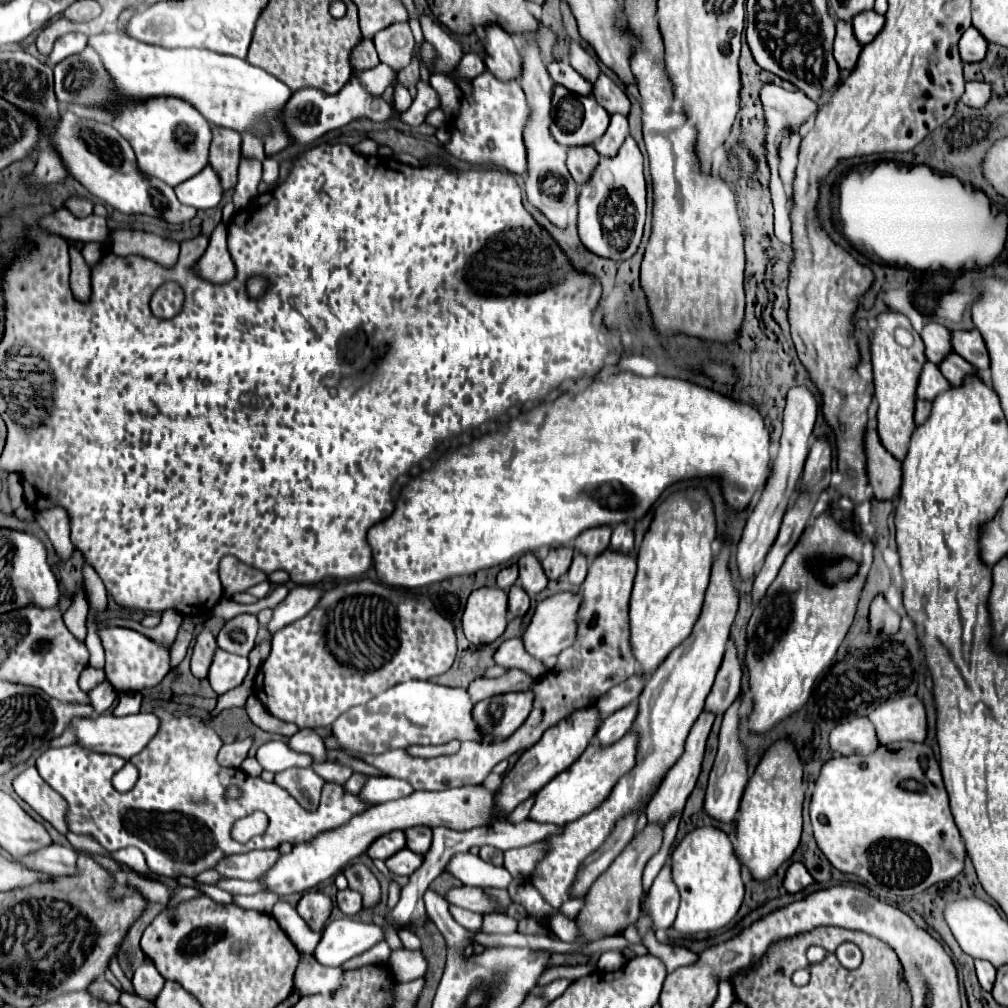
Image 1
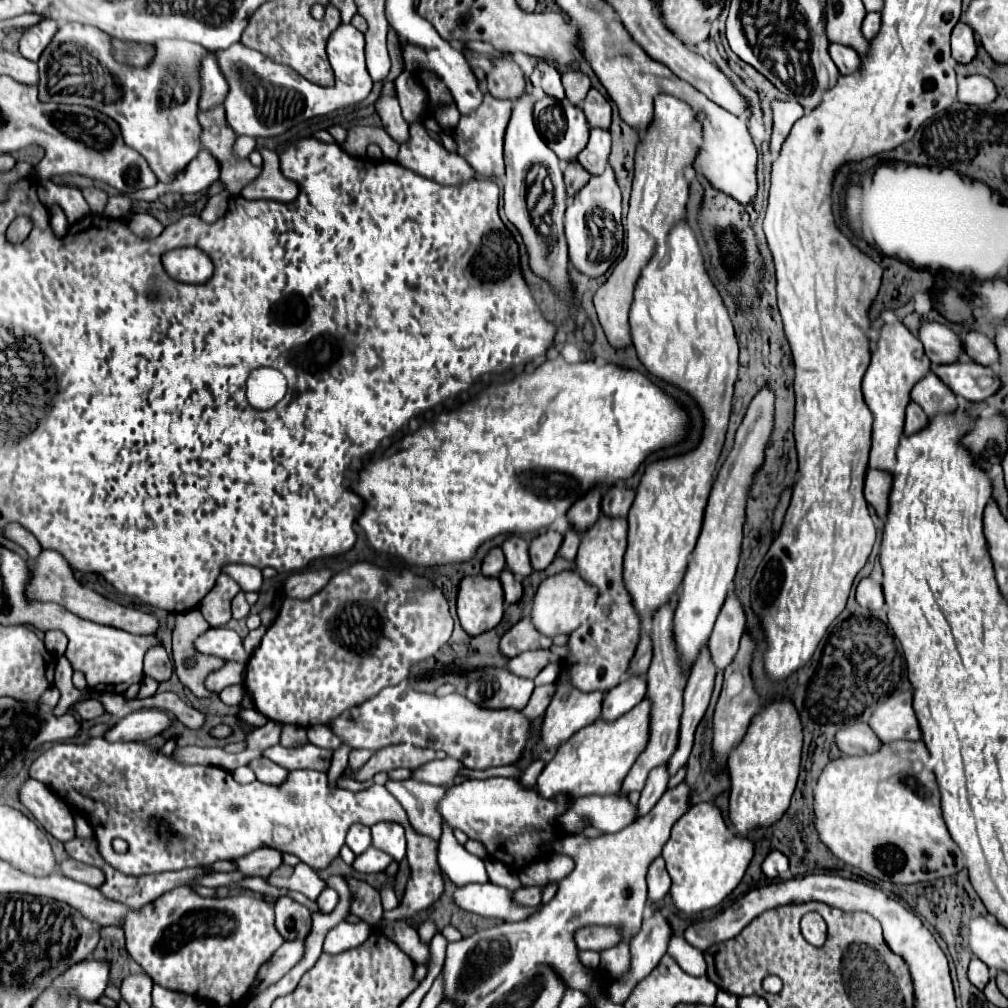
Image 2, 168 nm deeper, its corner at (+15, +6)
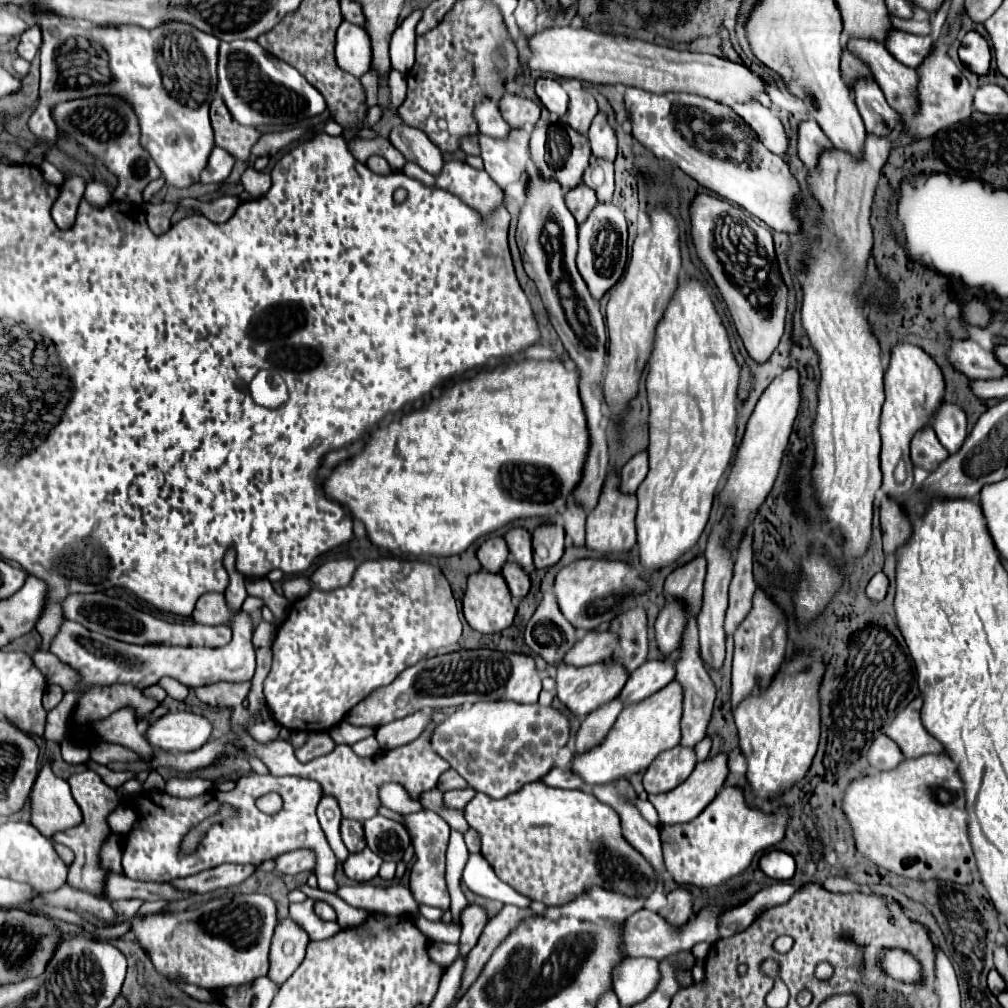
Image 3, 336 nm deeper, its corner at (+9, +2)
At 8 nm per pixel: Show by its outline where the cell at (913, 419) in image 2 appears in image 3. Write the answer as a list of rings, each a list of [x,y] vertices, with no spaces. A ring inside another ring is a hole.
[[[925,425],[921,431],[917,431],[911,441],[911,461],[915,467],[921,467],[925,471],[935,469],[947,455],[947,449],[935,437],[931,425]]]

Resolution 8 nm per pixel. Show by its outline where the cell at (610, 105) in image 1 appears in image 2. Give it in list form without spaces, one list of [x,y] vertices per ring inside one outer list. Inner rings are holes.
[[[591,89],[589,95],[585,97],[583,113],[587,117],[589,127],[609,129],[609,125],[611,125],[611,105],[597,89]]]

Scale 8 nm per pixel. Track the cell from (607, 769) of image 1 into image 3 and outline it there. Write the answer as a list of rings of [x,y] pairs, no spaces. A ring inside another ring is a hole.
[[[671,681],[667,687],[659,689],[645,701],[633,705],[631,709],[623,709],[617,721],[613,723],[611,731],[599,745],[595,745],[585,753],[573,755],[571,773],[581,777],[585,785],[611,785],[619,779],[631,777],[633,773],[645,771],[659,753],[679,745],[681,701],[683,701],[683,693],[679,683]]]

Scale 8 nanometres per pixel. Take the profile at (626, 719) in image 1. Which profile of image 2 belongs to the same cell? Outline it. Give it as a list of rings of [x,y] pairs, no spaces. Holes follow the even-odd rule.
[[[631,675],[629,679],[621,681],[617,687],[605,693],[601,717],[607,721],[615,721],[617,717],[631,711],[645,697],[645,691],[647,691],[645,677]]]

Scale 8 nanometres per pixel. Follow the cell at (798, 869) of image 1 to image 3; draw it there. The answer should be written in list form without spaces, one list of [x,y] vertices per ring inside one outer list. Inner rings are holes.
[[[769,851],[759,859],[761,871],[777,881],[789,881],[795,873],[795,861],[789,853],[785,851]]]

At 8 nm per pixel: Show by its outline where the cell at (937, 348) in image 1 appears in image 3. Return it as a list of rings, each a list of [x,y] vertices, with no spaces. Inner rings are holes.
[[[971,339],[953,341],[947,351],[947,359],[953,369],[961,371],[969,379],[995,379],[1007,373],[1007,369],[995,361],[991,351],[985,351]]]

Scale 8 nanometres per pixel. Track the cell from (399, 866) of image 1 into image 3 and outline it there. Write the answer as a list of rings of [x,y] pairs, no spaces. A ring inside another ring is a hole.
[[[365,847],[361,853],[349,855],[349,859],[343,863],[343,869],[349,879],[365,883],[379,873],[381,863],[383,859],[379,859],[379,855],[375,855],[369,847]]]

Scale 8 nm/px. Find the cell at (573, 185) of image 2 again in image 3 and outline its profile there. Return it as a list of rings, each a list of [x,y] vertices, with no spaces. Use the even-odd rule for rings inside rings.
[[[581,183],[579,187],[573,187],[567,195],[565,195],[565,203],[569,207],[569,211],[573,213],[573,217],[577,219],[577,223],[583,223],[589,215],[589,211],[595,207],[597,203],[597,195],[595,191],[591,191],[585,183]]]

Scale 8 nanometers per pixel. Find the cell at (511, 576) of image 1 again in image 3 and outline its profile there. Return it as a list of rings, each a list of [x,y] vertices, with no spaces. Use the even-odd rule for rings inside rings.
[[[491,537],[487,539],[479,551],[477,551],[477,557],[483,565],[485,571],[489,573],[501,573],[503,565],[507,563],[509,559],[509,551],[507,551],[507,543],[503,537]]]

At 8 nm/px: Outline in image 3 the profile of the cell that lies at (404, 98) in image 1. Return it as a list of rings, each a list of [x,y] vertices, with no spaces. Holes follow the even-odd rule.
[[[401,123],[401,125],[397,125],[397,127],[391,129],[389,141],[391,141],[391,145],[395,149],[399,149],[403,153],[403,157],[407,161],[417,163],[419,167],[423,167],[429,173],[439,173],[441,171],[443,155],[429,141],[429,137],[423,131]]]

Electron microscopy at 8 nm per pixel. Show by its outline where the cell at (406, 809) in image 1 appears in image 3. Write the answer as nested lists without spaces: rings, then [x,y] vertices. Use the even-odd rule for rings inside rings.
[[[533,781],[515,791],[515,795],[507,795],[503,799],[491,799],[489,795],[477,793],[463,809],[463,815],[469,827],[479,833],[481,855],[495,869],[497,877],[533,901],[563,905],[583,893],[589,885],[601,885],[617,893],[643,897],[657,887],[651,865],[629,843],[625,843],[617,811],[611,805],[601,803],[593,793],[585,793],[581,789],[557,789],[541,781]]]

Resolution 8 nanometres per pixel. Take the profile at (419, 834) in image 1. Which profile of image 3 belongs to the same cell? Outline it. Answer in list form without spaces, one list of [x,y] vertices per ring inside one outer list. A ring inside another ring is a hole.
[[[375,815],[367,819],[363,827],[365,827],[365,837],[367,837],[367,847],[373,853],[377,853],[383,861],[395,861],[395,863],[401,861],[405,849],[411,843],[409,833],[401,823]]]

